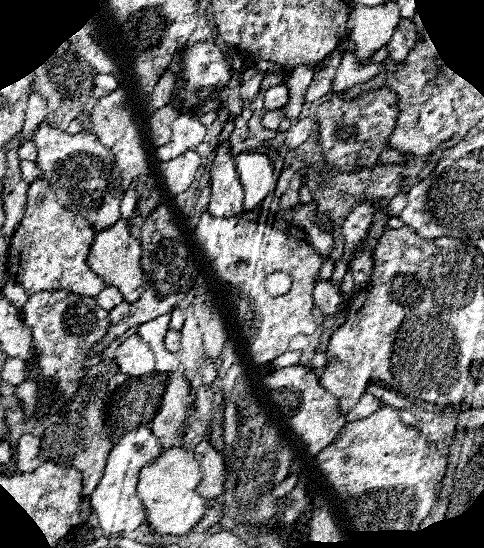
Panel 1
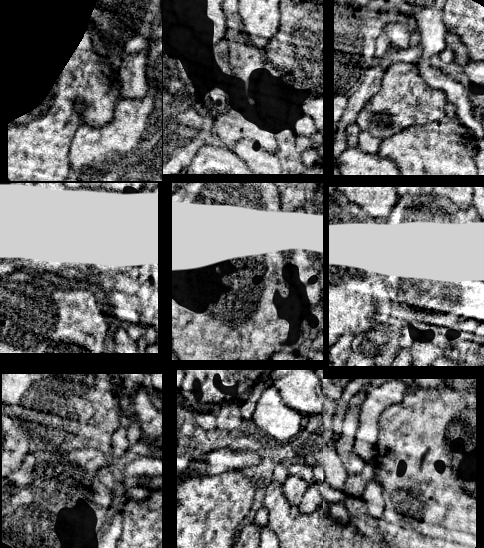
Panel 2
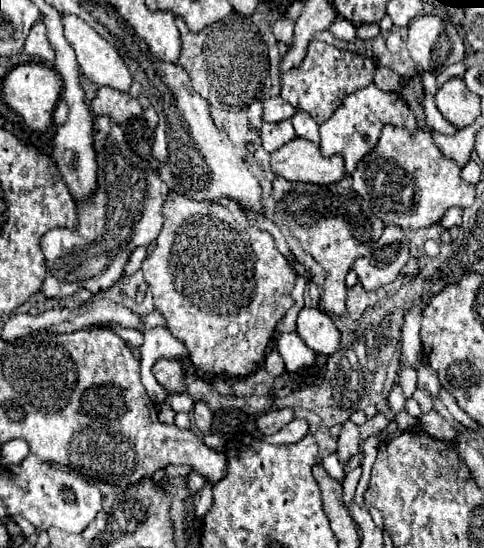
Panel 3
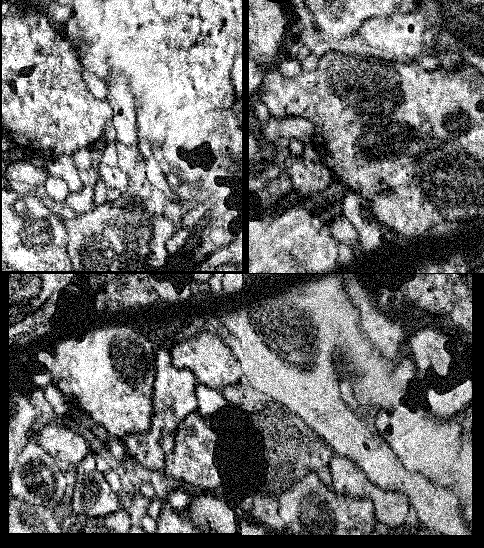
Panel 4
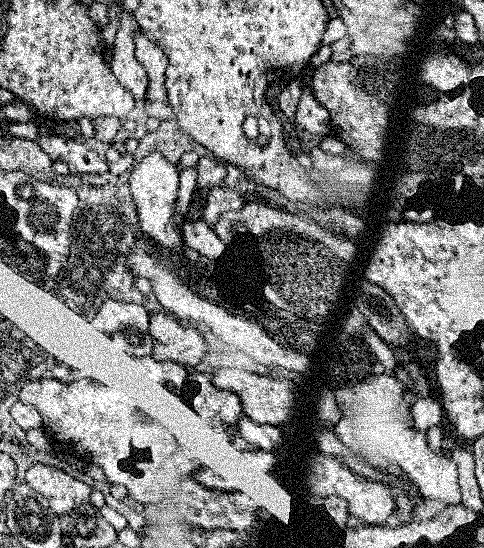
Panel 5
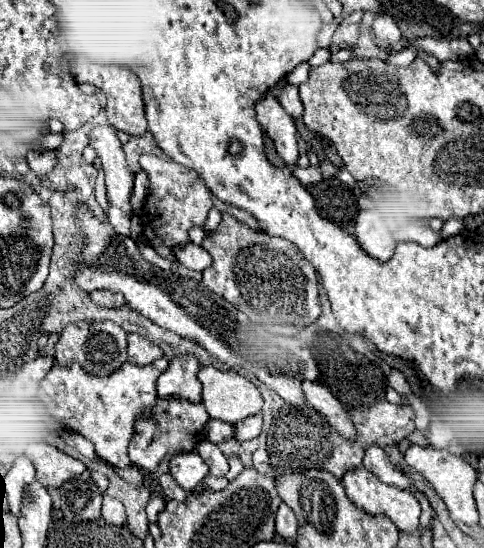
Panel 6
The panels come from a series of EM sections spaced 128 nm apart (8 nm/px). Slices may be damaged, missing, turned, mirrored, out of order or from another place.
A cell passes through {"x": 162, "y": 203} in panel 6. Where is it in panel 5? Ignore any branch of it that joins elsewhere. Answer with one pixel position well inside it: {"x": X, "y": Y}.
{"x": 211, "y": 173}

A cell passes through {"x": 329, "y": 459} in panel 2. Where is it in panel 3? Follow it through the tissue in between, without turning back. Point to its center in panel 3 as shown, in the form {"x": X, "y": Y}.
{"x": 397, "y": 399}

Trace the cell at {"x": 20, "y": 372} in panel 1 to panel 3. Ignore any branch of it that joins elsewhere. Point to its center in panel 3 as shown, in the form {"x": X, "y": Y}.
{"x": 284, "y": 29}

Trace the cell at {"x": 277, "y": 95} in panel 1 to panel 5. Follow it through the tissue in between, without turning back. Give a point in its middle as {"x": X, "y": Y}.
{"x": 131, "y": 74}

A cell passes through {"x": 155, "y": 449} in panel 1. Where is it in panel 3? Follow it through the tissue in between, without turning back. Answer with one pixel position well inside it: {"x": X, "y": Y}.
{"x": 157, "y": 28}

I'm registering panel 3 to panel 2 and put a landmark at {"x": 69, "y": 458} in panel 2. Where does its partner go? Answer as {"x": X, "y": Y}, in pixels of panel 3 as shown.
{"x": 140, "y": 482}

